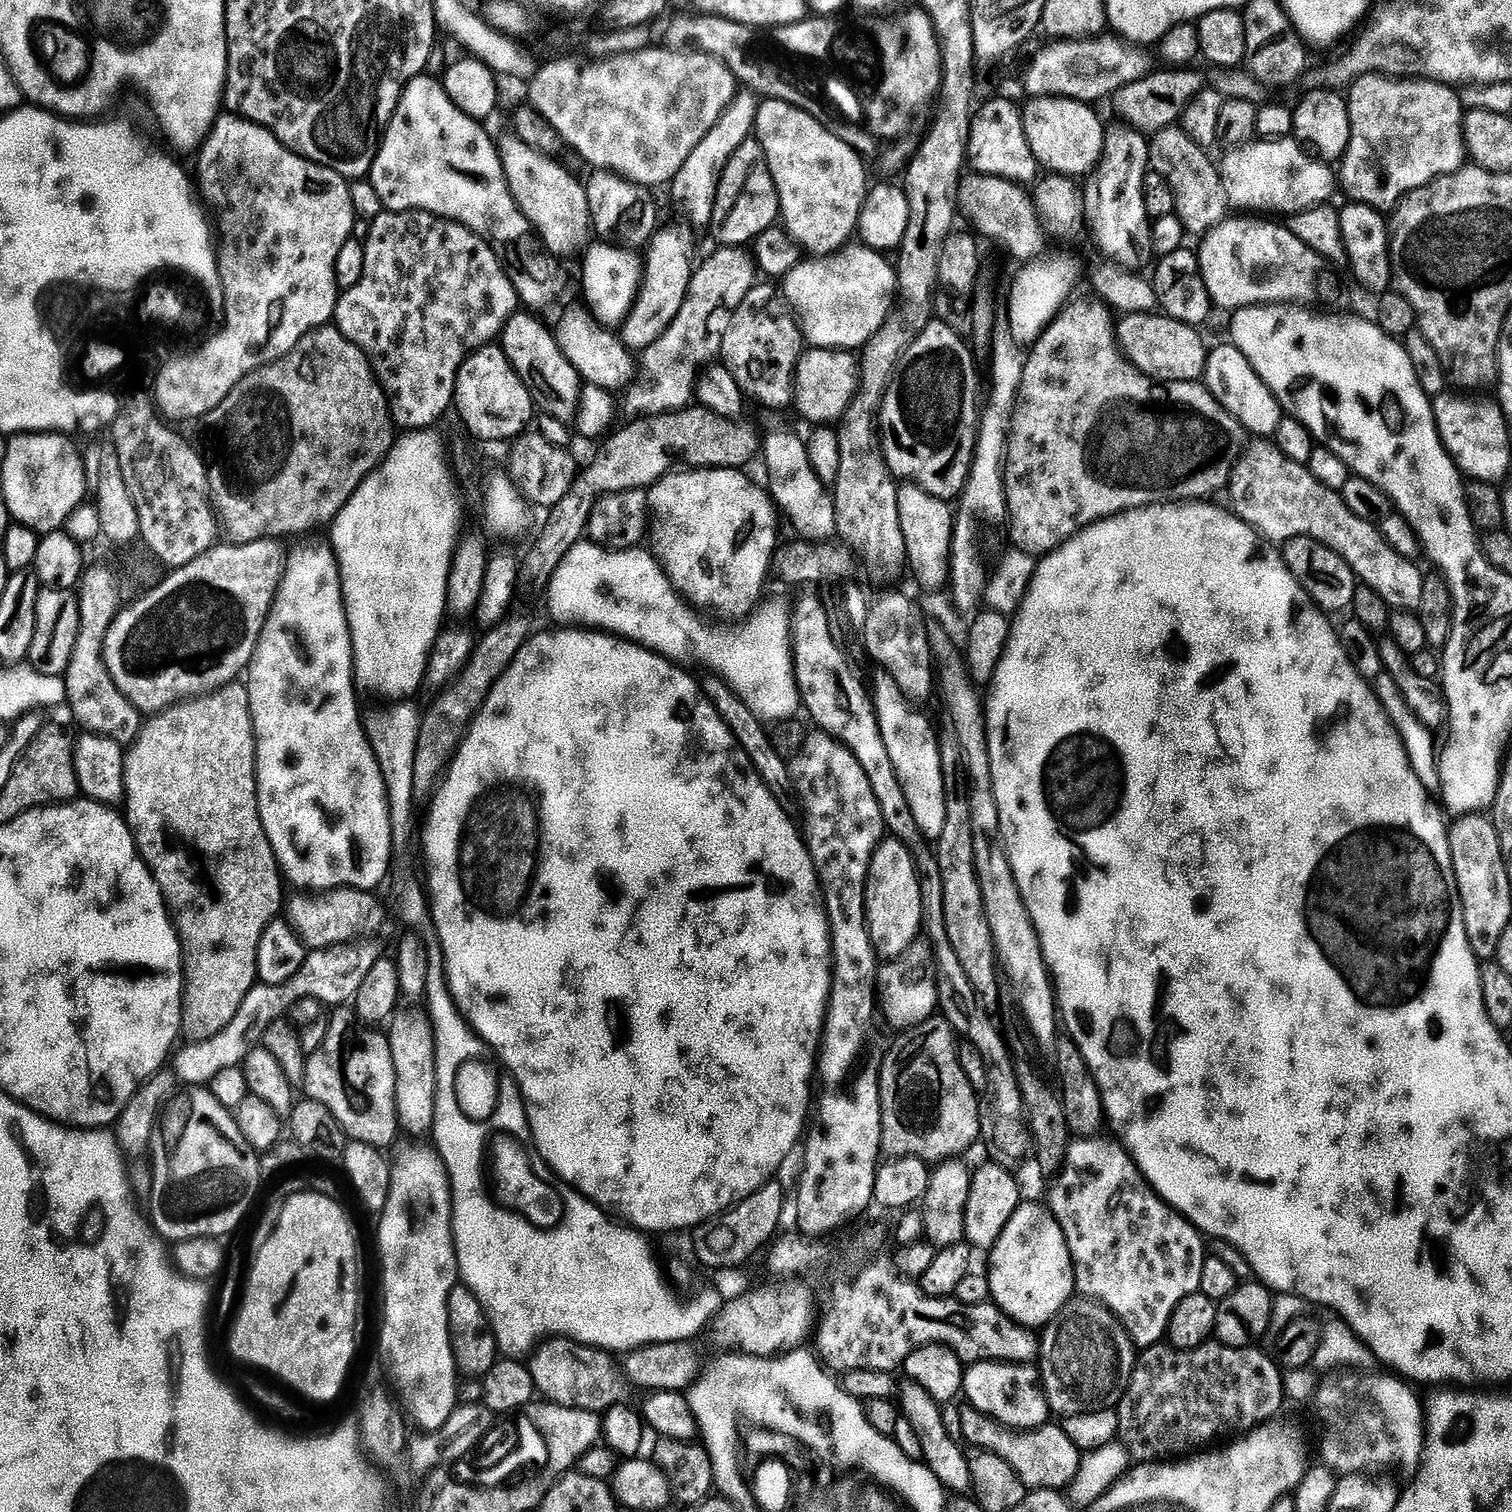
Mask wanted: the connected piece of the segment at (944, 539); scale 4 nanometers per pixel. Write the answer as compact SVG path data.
M904 486L897 495L898 518L905 539L907 567L916 575L916 580L928 592L945 591L948 588L948 563L954 508L949 501L939 500L920 489Z

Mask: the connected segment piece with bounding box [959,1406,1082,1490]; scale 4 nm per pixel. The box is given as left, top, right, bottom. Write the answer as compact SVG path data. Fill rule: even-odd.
M964 1406L960 1412L959 1435L961 1437L964 1435L971 1447L981 1448L990 1454L998 1454L998 1458L1010 1462L1010 1466L1014 1466L1014 1474L1022 1478L1022 1482L1029 1490L1038 1488L1064 1490L1078 1474L1082 1453L1074 1446L1074 1442L1070 1442L1070 1438L1066 1438L1063 1427L1056 1425L1055 1428L1054 1424L1049 1422L1042 1428L1017 1430L999 1424L997 1420L990 1419L976 1408Z

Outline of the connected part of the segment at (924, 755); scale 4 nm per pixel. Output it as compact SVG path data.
M880 674L876 680L874 715L879 724L882 742L885 743L897 781L901 784L918 830L928 842L935 842L940 839L942 828L946 826L948 792L944 788L944 760L940 757L940 744L936 741L936 732L932 729L931 722L924 716L915 716L911 710L913 711L896 691L896 685L886 674Z

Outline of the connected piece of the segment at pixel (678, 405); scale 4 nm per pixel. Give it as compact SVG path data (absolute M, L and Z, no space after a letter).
M722 246L718 250L704 266L700 267L699 265L693 273L688 299L680 305L680 312L675 320L673 320L663 335L642 352L644 366L657 385L656 398L663 405L661 406L663 409L684 409L691 403L690 398L693 399L695 386L700 374L698 366L704 363L704 365L711 363L720 353L722 334L712 332L718 314L722 314L725 311L725 314L731 314L743 307L753 287L757 285L758 264L755 257L747 253L748 250L745 247L726 248Z

